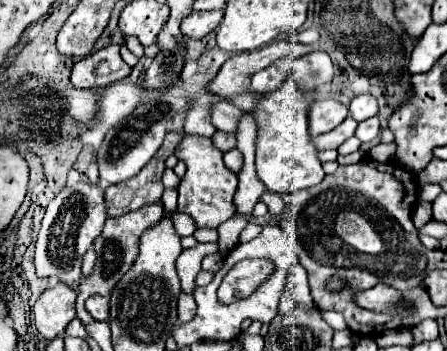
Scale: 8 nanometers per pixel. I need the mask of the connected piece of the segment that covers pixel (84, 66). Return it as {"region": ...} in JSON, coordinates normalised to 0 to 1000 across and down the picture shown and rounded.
{"region":[[[239,128],[190,168],[163,179],[159,236],[168,248],[239,248],[257,231],[280,225],[293,208],[293,191],[271,168],[266,128]]]}

